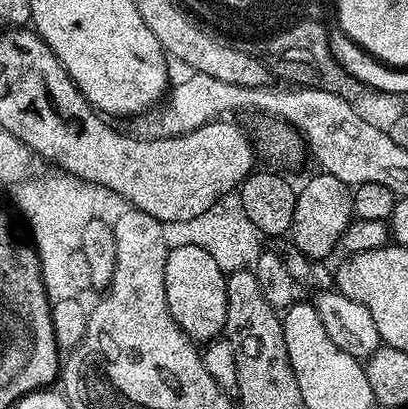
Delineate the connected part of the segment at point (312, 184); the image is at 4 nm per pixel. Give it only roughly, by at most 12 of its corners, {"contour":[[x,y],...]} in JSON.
{"contour":[[317,172],[297,190],[291,242],[328,259],[354,217],[353,192]]}

